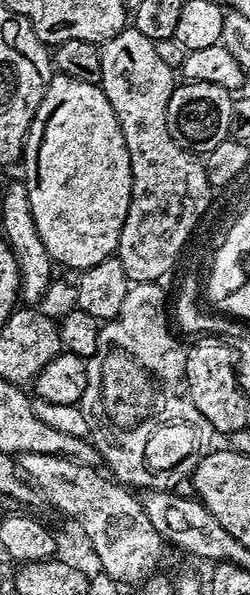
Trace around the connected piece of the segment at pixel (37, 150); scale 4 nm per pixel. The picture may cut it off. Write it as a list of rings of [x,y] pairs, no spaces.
[[[54,74],[29,126],[24,163],[23,182],[27,197],[31,197],[31,217],[35,217],[35,229],[39,229],[39,237],[43,237],[43,245],[47,245],[54,264],[74,267],[74,272],[80,273],[110,258],[116,252],[119,233],[131,205],[131,161],[115,109],[111,109],[98,84]]]

